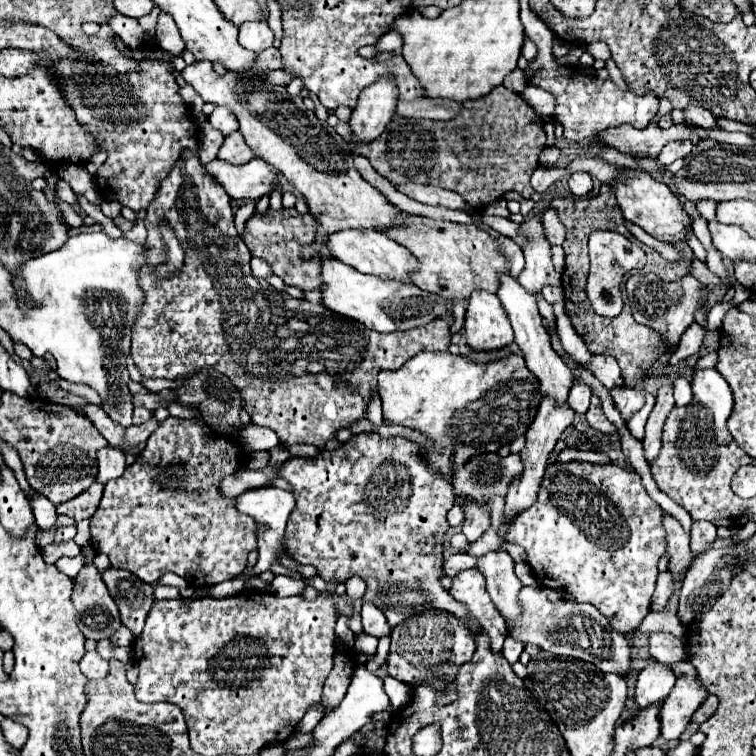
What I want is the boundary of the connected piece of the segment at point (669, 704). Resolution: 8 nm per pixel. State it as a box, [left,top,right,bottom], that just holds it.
[660,661,708,741]

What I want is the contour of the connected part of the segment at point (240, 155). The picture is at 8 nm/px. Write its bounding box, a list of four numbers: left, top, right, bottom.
[218,131,254,165]

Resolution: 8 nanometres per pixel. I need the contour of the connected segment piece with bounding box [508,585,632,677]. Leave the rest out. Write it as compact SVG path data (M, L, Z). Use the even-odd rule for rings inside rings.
M542 585L522 587L518 603L522 607L522 615L516 623L508 625L508 635L522 645L538 645L558 657L576 657L594 663L604 673L616 673L620 677L628 675L632 663L632 647L628 645L626 637L616 633L608 619L590 603L566 599L554 603L546 597L546 589Z

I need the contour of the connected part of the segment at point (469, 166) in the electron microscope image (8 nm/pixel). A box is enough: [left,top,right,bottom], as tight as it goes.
[350,87,546,211]

